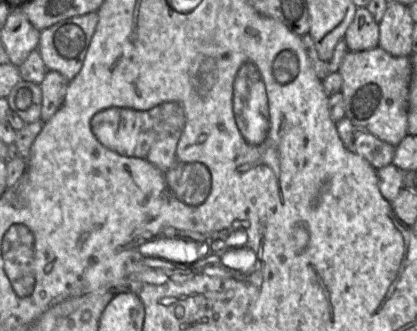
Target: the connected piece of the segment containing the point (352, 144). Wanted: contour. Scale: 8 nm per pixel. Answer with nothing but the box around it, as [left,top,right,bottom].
[336,116,395,170]

